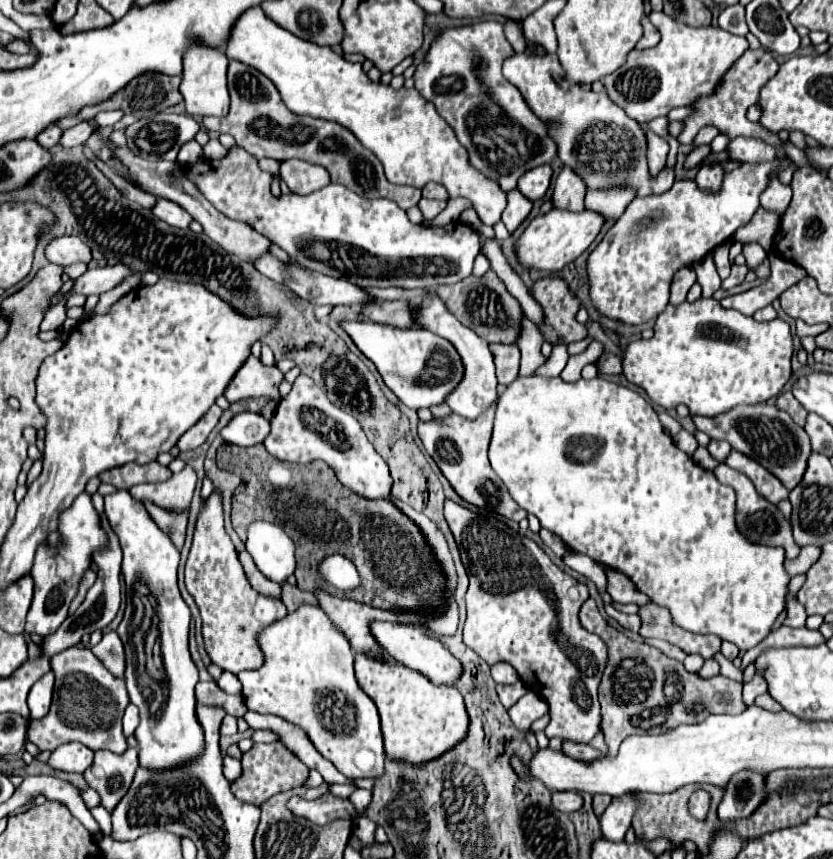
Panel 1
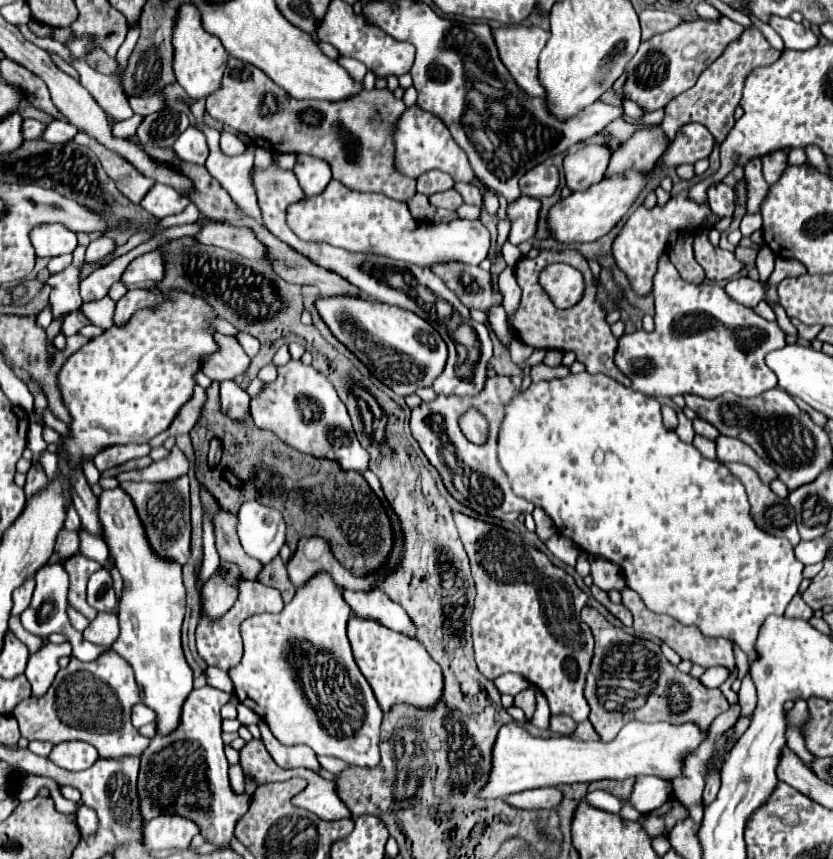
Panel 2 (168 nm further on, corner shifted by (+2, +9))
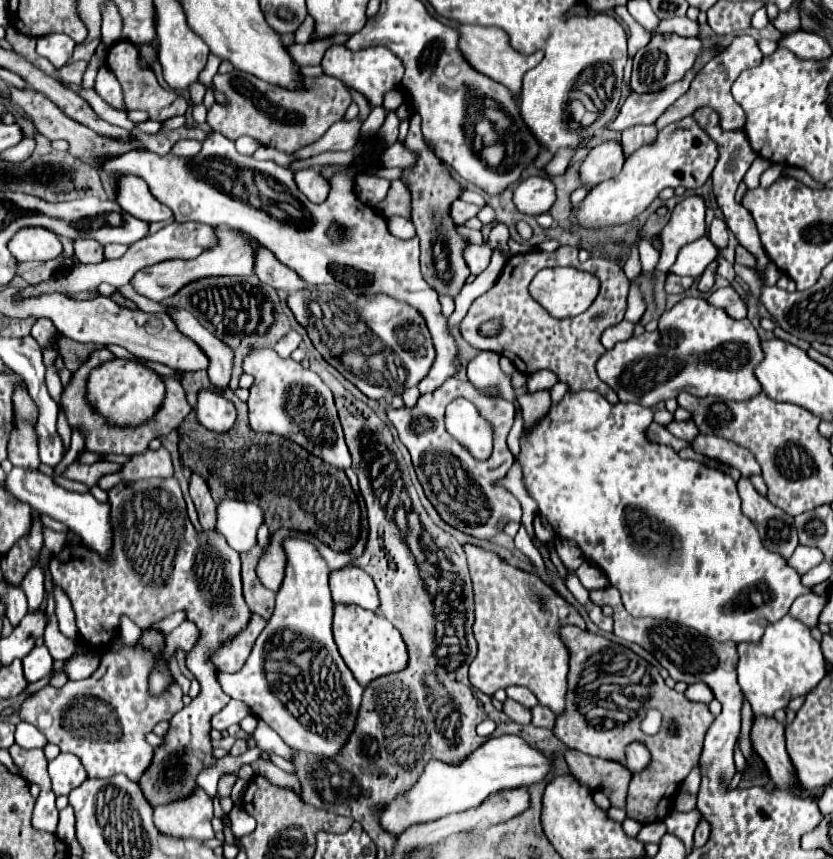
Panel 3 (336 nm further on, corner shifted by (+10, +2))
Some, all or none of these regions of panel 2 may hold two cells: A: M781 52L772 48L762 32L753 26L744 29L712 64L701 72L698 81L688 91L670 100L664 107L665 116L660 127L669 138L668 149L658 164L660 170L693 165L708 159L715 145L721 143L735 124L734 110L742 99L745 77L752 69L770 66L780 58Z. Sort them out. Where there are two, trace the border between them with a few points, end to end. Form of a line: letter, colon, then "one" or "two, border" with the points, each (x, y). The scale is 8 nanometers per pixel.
A: two, border (669, 140), (686, 123), (695, 121), (701, 123), (715, 137), (718, 143)

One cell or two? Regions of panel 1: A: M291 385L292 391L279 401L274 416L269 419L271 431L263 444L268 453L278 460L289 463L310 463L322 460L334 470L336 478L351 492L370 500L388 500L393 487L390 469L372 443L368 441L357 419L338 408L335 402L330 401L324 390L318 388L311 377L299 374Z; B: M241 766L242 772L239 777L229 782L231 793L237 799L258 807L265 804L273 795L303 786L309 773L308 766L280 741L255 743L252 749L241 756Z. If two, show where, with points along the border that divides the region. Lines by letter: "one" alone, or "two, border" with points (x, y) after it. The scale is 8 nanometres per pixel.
A: one
B: one

